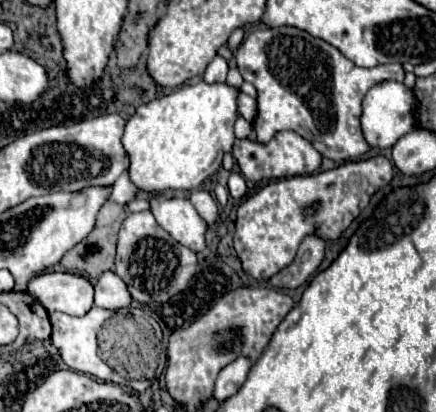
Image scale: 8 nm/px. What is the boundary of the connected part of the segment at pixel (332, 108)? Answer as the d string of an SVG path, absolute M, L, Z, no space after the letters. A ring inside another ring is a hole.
M296 27L252 31L235 58L244 81L250 81L258 91L256 139L268 143L280 131L294 131L332 161L354 159L370 149L360 131L360 101L366 91L382 81L404 81L400 63L360 69L324 39Z

